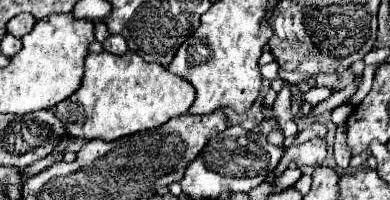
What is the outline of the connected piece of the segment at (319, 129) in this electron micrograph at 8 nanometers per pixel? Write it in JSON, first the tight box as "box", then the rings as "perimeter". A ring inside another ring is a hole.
{"box":[294,122,326,144],"perimeter":[[[314,122],[310,126],[306,126],[302,132],[298,132],[298,136],[294,138],[294,144],[304,144],[306,140],[312,140],[312,138],[324,138],[326,136],[326,126],[320,124],[320,122]]]}

